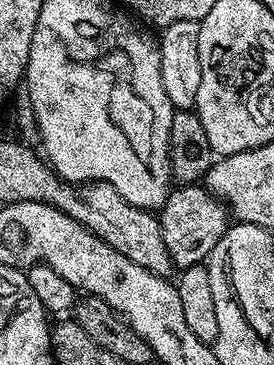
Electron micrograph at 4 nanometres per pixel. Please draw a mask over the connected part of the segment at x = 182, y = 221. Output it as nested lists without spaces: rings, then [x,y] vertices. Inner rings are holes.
[[[180,184],[169,189],[168,199],[160,207],[158,217],[162,241],[176,268],[201,265],[230,225],[230,215],[224,203],[200,184]]]

